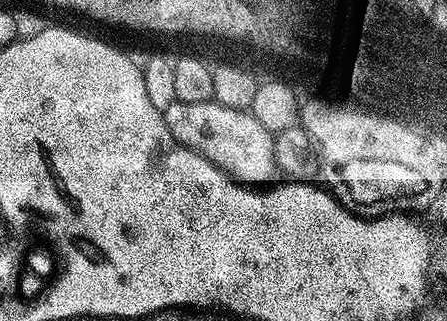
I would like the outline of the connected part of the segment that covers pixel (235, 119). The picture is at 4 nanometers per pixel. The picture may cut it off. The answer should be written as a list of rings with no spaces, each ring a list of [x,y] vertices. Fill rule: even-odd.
[[[214,99],[205,103],[175,100],[168,109],[162,110],[162,114],[177,143],[197,151],[220,169],[226,170],[232,177],[255,185],[270,182],[270,177],[276,176],[273,135],[268,129],[261,127],[261,123],[257,123],[257,119],[250,111],[225,107]]]

